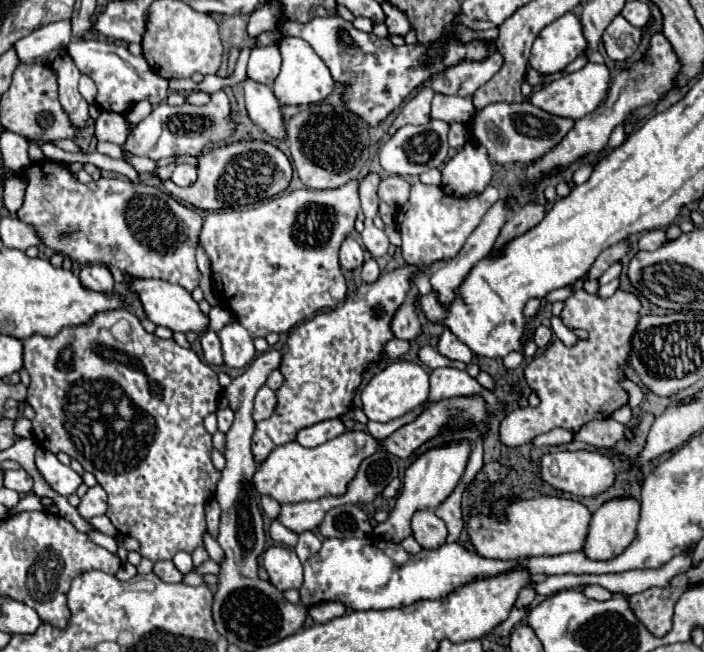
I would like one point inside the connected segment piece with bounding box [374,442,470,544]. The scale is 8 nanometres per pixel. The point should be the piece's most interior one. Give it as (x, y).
(430, 480)

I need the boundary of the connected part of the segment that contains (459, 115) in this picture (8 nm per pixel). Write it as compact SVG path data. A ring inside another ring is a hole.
M436 94L432 100L432 118L444 120L444 122L460 122L466 124L468 118L476 114L476 108L470 98L462 96L442 96Z

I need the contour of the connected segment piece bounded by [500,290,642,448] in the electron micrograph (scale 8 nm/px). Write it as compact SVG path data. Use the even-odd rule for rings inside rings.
M586 290L574 292L564 302L564 310L562 310L560 318L570 330L578 330L578 328L586 330L588 338L586 340L578 338L578 342L574 346L566 346L562 340L556 338L554 342L548 344L548 348L544 352L540 352L536 358L532 358L532 362L528 362L528 366L524 368L524 378L526 378L528 386L540 398L540 404L536 408L520 408L520 410L510 412L510 426L504 426L504 422L500 426L502 444L512 446L512 448L522 446L522 444L530 442L534 436L538 436L542 432L550 432L554 428L564 428L574 434L584 424L598 420L598 418L610 418L614 410L628 404L628 392L622 388L622 378L624 378L624 366L628 364L628 358L632 352L632 338L638 328L640 308L642 308L642 304L640 304L638 296L632 292L624 292L624 290L616 290L616 294L610 298L600 298L598 294L588 294Z

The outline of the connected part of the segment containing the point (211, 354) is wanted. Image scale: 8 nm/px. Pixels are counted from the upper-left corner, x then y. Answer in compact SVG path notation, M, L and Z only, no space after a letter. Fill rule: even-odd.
M204 332L202 334L202 350L204 350L204 358L210 366L222 366L222 348L220 348L220 340L216 336L216 332Z

